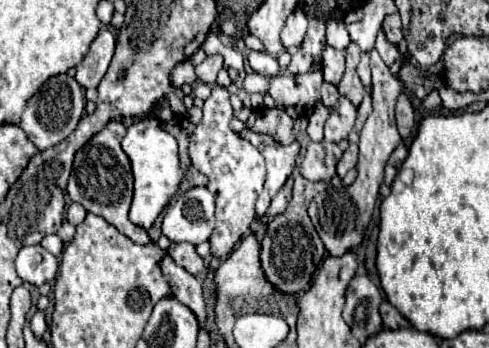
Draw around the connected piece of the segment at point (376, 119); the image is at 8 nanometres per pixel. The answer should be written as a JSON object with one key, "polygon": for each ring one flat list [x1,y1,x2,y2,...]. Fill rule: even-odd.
{"polygon":[[375,47,369,51,369,55,371,55,371,75,373,75,373,83,371,83,373,113,367,117,361,131,359,163,357,163,359,177,349,187,341,187,341,189,329,187,327,191,319,193,309,205,309,217,331,257,339,257,339,255,345,255,347,251,355,251,359,243,363,241,363,231,367,229,371,221,375,201,379,197,379,185,383,181,385,161,389,159,393,149,401,143,401,137,395,127,395,103,397,103,397,97,403,93,405,83,399,79,399,75,391,73,389,65,381,59]]}

